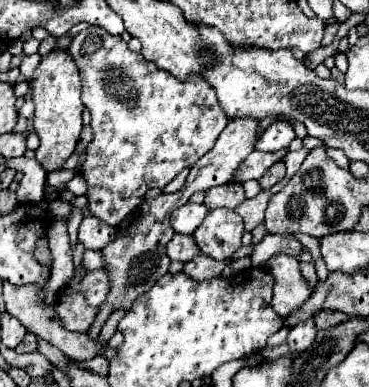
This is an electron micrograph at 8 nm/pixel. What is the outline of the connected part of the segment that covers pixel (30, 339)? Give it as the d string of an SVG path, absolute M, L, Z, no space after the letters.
M26 333L24 341L20 341L20 345L16 347L16 353L32 353L32 351L38 351L38 341L36 335Z

